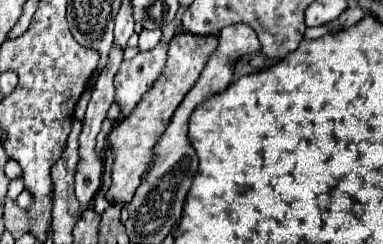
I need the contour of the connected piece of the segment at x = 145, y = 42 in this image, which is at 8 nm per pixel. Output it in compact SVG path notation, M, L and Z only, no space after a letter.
M143 29L141 35L139 35L139 49L149 51L149 49L155 47L157 41L161 41L161 29L153 29L153 31Z

